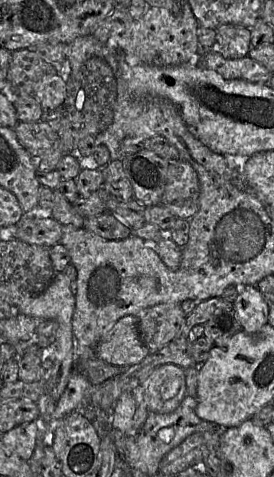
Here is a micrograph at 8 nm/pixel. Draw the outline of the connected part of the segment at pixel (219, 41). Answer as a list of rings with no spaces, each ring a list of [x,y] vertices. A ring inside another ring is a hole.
[[[227,25],[216,29],[213,51],[229,59],[239,59],[250,50],[250,29],[244,26]]]

